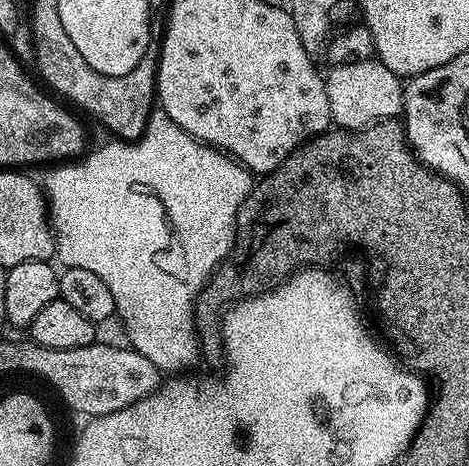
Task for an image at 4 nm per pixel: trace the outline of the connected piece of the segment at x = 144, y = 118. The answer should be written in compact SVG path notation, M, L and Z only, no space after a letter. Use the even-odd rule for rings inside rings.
M145 51L144 57L137 63L133 70L119 77L119 83L115 83L112 75L101 74L95 83L91 83L91 91L83 87L83 95L79 95L72 104L80 110L85 110L113 131L118 138L125 141L134 141L142 135L147 127L150 114L155 103L157 91L157 78L151 75L151 52ZM99 79L106 79L107 83L99 83Z

